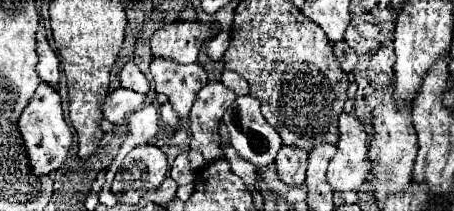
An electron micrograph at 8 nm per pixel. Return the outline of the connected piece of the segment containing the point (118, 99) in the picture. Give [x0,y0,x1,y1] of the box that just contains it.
[103,88,145,124]

